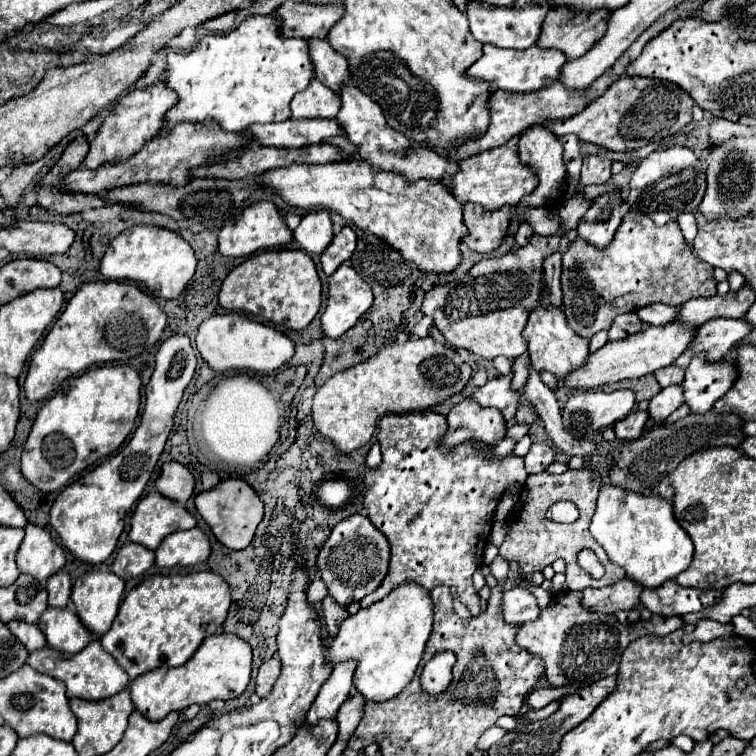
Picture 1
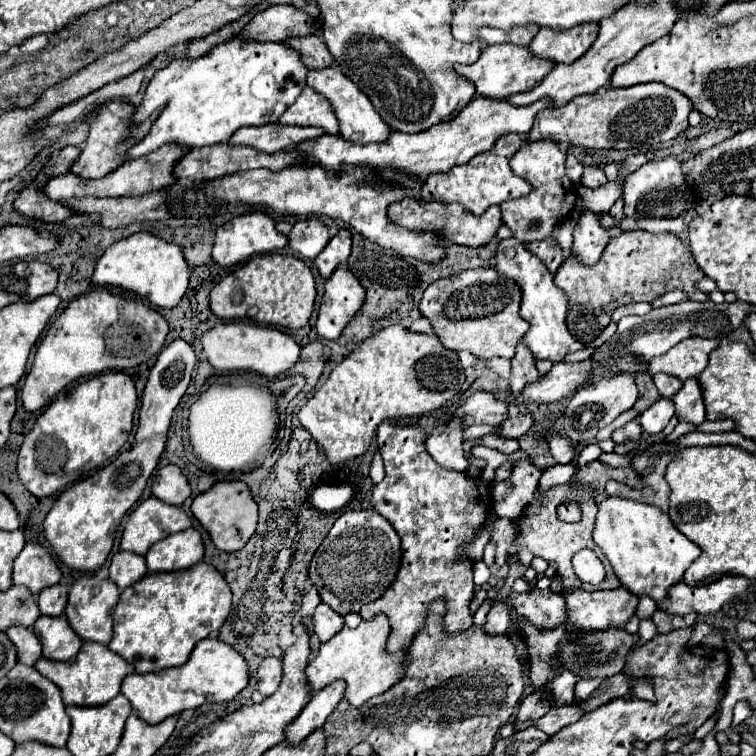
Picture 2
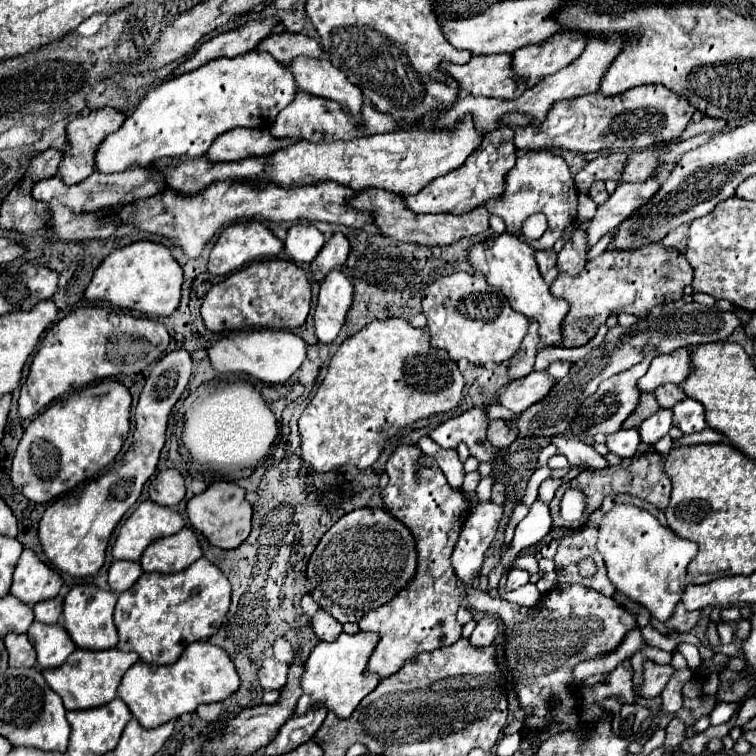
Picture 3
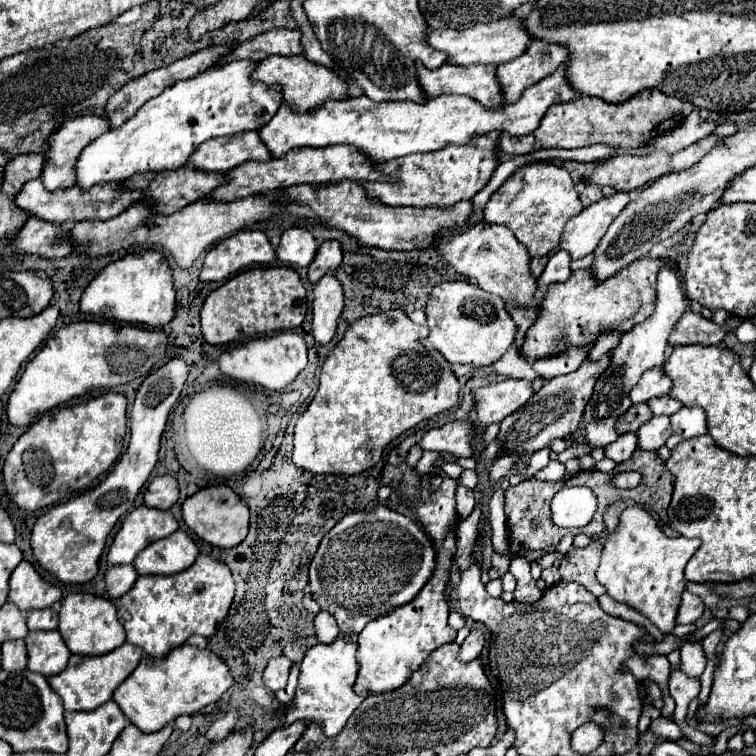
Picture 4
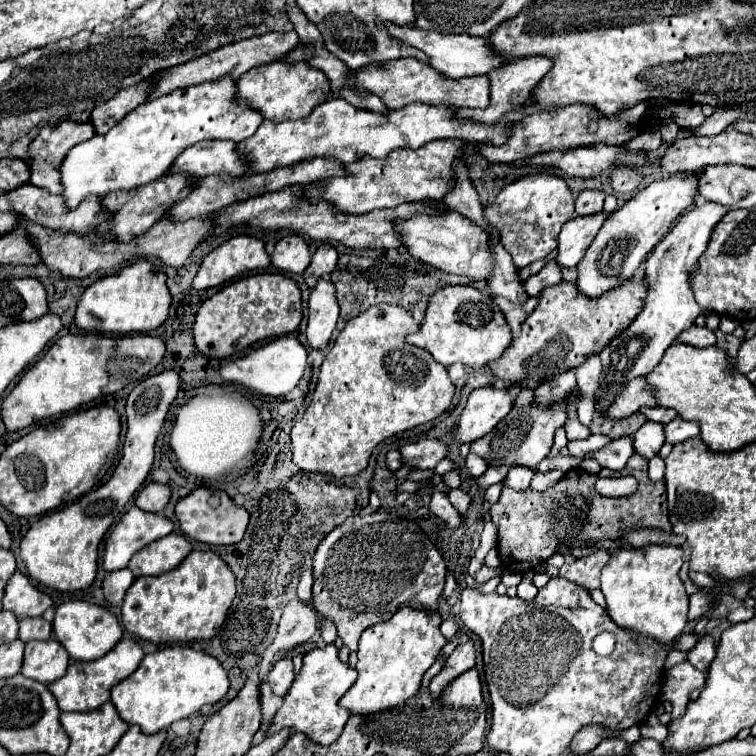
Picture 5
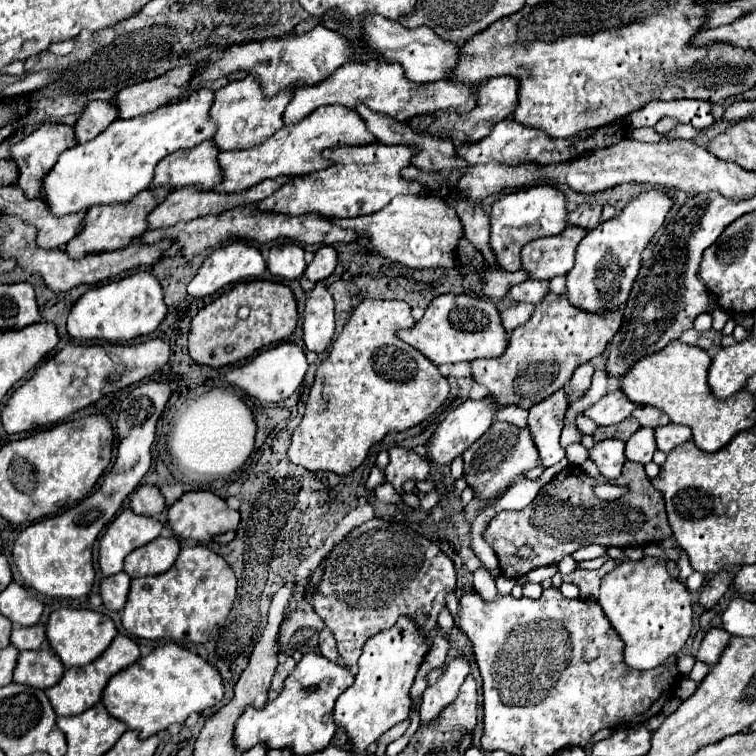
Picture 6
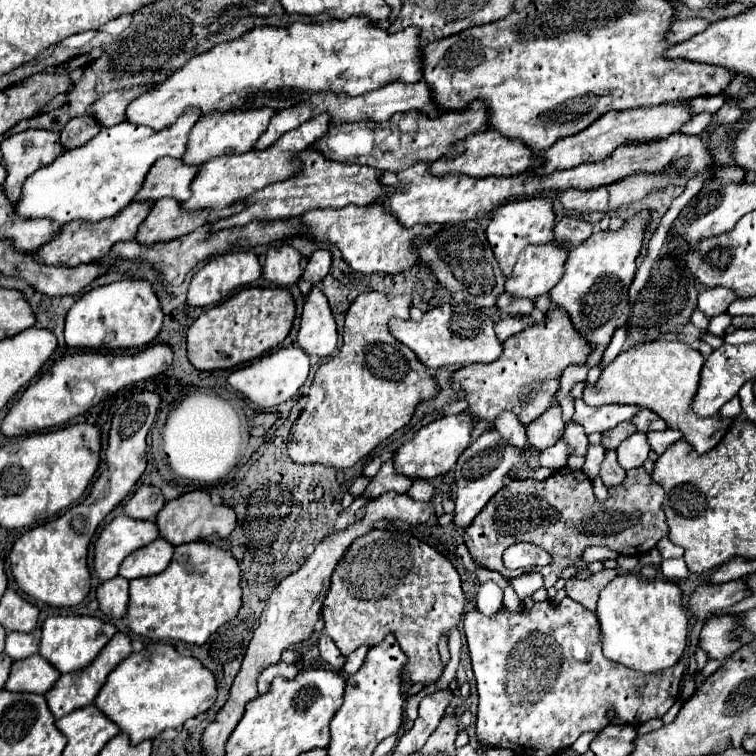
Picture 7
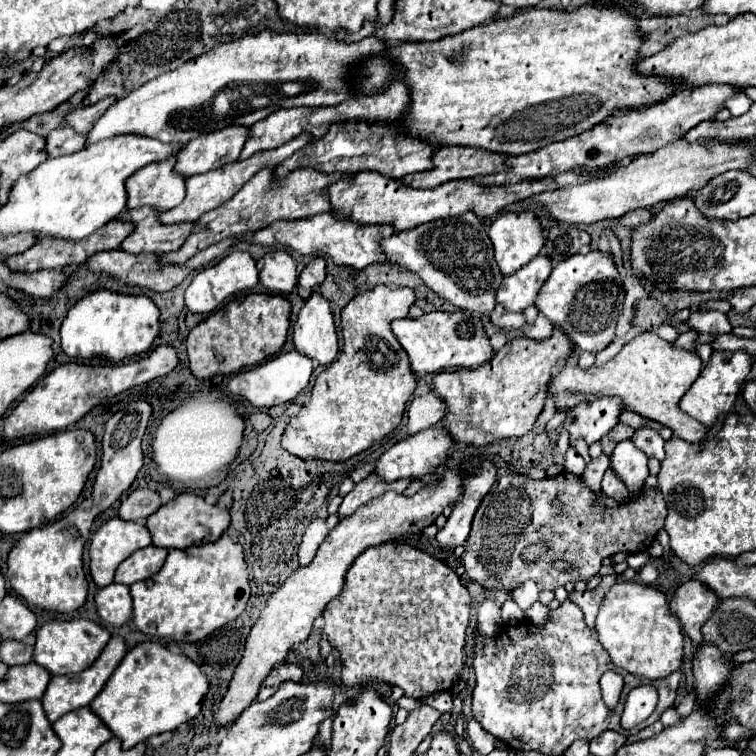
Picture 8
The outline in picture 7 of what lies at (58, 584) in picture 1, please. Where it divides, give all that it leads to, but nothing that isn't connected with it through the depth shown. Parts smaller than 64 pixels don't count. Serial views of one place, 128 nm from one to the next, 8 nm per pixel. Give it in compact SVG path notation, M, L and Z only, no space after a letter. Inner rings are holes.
M8 632L8 638L6 638L6 648L4 652L12 658L12 660L22 660L22 658L28 658L32 656L34 652L38 652L38 644L40 644L40 632L30 632L30 634L24 634L24 632Z

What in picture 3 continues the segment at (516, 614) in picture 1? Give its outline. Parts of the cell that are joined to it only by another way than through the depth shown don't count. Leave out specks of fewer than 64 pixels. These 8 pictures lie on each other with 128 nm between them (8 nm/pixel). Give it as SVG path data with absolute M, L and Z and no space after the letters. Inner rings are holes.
M484 616L484 618L478 622L476 630L472 632L470 642L472 642L474 646L488 646L488 644L492 644L494 638L498 636L498 626L500 626L498 618Z

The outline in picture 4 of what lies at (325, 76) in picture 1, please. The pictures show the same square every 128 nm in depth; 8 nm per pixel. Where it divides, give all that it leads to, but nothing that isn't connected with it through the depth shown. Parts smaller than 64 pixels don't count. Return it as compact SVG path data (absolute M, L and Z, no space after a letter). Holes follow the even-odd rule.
M270 30L264 32L260 36L254 36L248 42L238 44L228 56L224 56L220 64L232 62L232 60L264 60L268 56L294 56L294 54L302 54L302 46L300 46L300 32L298 30Z

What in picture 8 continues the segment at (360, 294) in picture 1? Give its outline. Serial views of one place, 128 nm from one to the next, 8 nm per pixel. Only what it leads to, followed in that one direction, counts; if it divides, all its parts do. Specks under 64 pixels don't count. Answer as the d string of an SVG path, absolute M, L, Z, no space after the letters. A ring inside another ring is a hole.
M314 292L302 306L294 324L296 350L316 364L330 364L338 354L338 336L328 300Z

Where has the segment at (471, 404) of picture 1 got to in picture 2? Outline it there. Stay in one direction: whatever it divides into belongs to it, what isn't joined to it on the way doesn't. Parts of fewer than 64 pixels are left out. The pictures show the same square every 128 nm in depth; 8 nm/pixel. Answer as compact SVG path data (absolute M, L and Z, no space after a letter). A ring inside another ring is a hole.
M458 416L450 418L442 426L436 426L434 432L426 438L428 454L440 466L464 472L470 466L470 462L466 462L462 450L462 432L464 432L464 424L458 424Z

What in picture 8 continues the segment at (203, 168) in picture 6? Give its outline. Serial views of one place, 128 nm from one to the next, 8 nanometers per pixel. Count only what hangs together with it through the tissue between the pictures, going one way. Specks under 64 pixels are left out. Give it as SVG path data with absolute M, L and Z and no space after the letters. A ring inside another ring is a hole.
M174 158L164 162L152 162L140 168L126 182L128 210L152 206L158 210L170 210L184 200L184 180L174 172Z

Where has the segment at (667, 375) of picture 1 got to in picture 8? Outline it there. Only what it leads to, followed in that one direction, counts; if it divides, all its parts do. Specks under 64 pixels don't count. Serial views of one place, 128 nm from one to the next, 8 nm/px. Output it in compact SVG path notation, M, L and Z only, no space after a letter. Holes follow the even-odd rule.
M630 410L622 412L620 422L624 422L624 424L632 426L634 430L640 430L640 428L654 428L654 430L658 430L658 432L662 432L662 430L664 430L664 426L662 426L662 424L658 424L658 422L654 422L654 420L646 420L644 416L640 416L640 414L636 414L636 412L630 412Z

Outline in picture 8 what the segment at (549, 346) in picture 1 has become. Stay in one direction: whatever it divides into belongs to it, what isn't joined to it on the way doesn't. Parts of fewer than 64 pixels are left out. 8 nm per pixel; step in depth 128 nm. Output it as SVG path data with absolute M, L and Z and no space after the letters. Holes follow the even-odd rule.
M326 212L326 214L316 214L310 216L306 220L280 220L270 224L268 228L260 230L254 234L254 242L258 244L280 244L286 248L292 248L300 254L320 254L320 256L330 256L336 264L342 266L352 266L356 270L364 270L368 266L374 264L388 264L386 254L382 252L380 242L386 236L392 236L396 230L390 224L382 224L382 226L364 226L364 224L356 224L350 218L336 218L334 214Z

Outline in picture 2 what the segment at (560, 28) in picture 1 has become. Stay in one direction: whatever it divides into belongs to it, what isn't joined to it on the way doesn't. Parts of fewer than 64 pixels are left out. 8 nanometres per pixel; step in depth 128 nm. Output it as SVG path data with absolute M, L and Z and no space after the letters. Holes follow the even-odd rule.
M598 22L578 24L566 32L550 32L548 28L540 28L538 36L530 44L530 50L538 58L546 58L556 64L570 64L594 44L596 36Z

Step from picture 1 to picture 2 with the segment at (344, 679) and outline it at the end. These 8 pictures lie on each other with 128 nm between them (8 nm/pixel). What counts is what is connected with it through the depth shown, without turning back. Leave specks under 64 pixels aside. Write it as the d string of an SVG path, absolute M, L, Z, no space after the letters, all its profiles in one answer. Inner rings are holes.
M336 680L334 684L322 688L318 696L312 696L308 706L294 720L294 724L286 728L286 742L300 744L314 732L314 728L322 728L322 724L336 710L340 700L342 700L342 680Z

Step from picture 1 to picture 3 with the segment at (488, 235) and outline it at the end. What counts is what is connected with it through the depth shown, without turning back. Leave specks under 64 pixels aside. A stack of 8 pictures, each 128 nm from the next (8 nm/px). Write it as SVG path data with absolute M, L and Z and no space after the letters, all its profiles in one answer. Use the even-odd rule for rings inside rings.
M376 188L358 192L358 196L350 204L358 210L372 212L374 224L376 224L380 234L402 240L402 242L416 242L416 244L424 244L424 246L452 244L452 242L458 242L460 238L470 238L470 236L476 236L480 232L486 232L490 228L490 212L486 210L486 206L480 206L472 212L462 214L462 216L448 214L448 212L416 214L416 212L410 212L410 208L406 208L406 202L402 196L392 194L392 192L384 192L384 190L376 190Z

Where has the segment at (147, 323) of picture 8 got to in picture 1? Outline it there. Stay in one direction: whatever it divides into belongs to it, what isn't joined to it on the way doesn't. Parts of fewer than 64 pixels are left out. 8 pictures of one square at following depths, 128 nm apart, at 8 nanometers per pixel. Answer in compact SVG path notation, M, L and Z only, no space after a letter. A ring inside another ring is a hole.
M138 224L120 232L108 246L100 272L108 280L130 280L148 288L154 296L176 298L196 270L196 256L192 246L176 232L162 226Z

